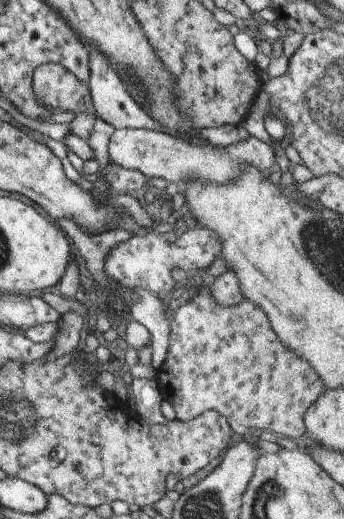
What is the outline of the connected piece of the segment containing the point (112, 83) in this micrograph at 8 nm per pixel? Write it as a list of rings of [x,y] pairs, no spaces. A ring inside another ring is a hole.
[[[88,43],[88,49],[86,49],[86,51],[88,51],[90,73],[87,87],[96,119],[102,120],[114,130],[120,130],[121,128],[141,128],[153,130],[155,133],[160,132],[162,127],[151,117],[148,117],[148,113],[144,113],[144,111],[140,109],[140,106],[138,106],[127,93],[120,79],[118,79],[116,71],[114,71],[114,67],[110,65],[108,57],[106,57],[104,53],[100,53],[100,51],[98,51],[94,45],[90,45],[90,43]]]

